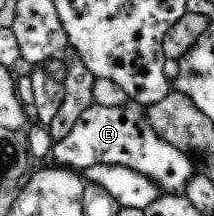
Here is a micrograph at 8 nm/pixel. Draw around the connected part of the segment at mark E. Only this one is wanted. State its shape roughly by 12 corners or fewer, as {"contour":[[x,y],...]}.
{"contour":[[93,103],[53,147],[82,171],[125,164],[185,194],[191,157],[161,139],[148,104]]}

